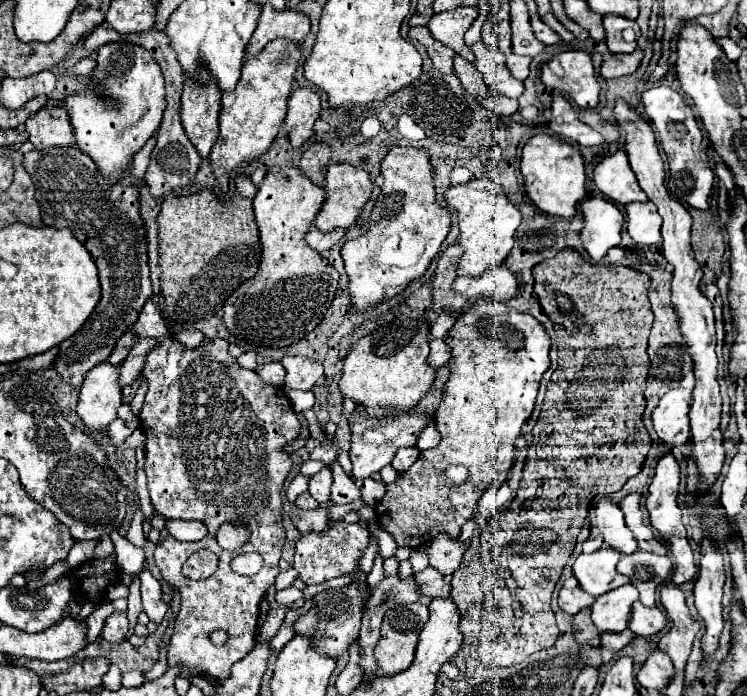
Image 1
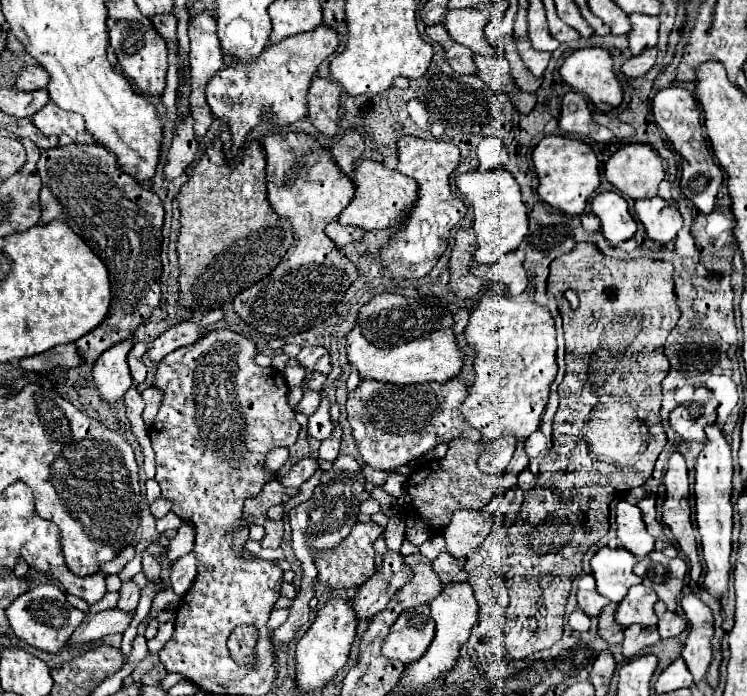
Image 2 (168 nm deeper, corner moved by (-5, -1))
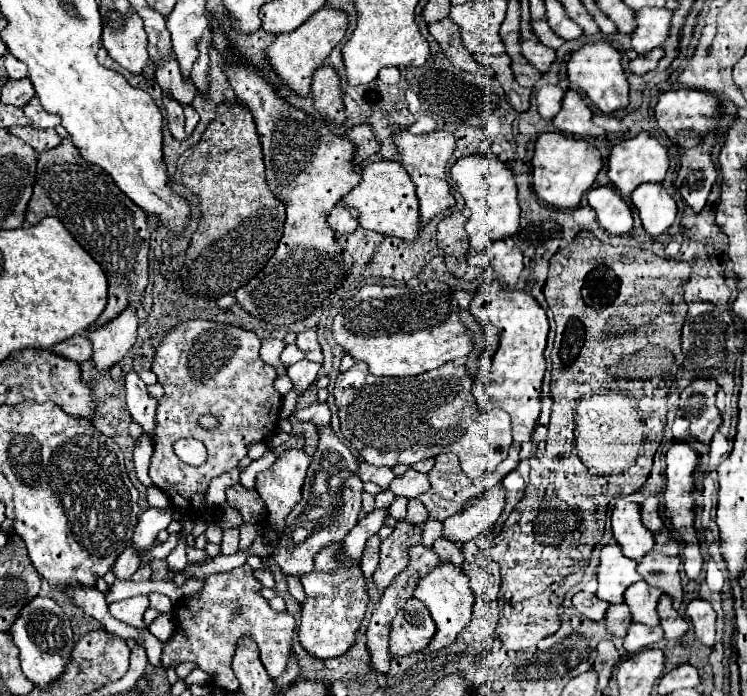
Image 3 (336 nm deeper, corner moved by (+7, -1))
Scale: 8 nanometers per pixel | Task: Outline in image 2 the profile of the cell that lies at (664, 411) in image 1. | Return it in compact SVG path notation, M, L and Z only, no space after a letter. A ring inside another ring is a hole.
M706 390L702 404L700 402L678 404L670 412L668 424L674 432L678 432L682 436L682 440L704 442L706 440L704 426L716 422L716 408L718 408L718 400L714 398L714 394L710 390Z

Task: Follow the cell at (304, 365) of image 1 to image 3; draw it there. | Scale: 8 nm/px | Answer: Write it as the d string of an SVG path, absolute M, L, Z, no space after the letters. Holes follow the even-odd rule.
M310 328L310 330L306 330L306 332L300 332L296 344L298 344L298 348L300 348L302 352L306 352L306 358L308 358L308 360L318 362L318 364L324 362L324 354L322 354L322 346L320 346L320 342L318 342L316 328Z

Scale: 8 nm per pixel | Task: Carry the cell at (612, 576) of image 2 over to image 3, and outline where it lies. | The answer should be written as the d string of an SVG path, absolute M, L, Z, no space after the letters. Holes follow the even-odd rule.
M616 542L604 546L598 566L598 598L610 604L622 604L624 590L642 580L636 566L638 562L626 558Z

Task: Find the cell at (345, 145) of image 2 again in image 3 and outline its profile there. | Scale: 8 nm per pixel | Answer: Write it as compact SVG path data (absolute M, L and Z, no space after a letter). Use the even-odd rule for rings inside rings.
M362 124L362 126L354 126L348 130L348 138L352 142L356 142L356 156L354 156L354 164L362 164L366 162L372 154L380 152L380 144L374 136L374 130L368 128L368 124Z

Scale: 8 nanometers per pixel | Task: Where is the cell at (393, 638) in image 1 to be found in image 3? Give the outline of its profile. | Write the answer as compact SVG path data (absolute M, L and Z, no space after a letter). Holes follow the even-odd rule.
M410 598L392 622L390 654L396 658L396 656L408 656L412 652L420 652L430 644L434 632L436 632L436 624L428 608L424 608L420 600Z

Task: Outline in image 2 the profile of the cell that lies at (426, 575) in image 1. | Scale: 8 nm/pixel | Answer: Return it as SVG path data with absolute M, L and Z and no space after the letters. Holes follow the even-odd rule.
M442 552L434 562L432 562L434 572L438 574L442 584L450 584L450 582L466 582L468 574L464 572L464 568L458 564L456 558L448 556L448 552Z

